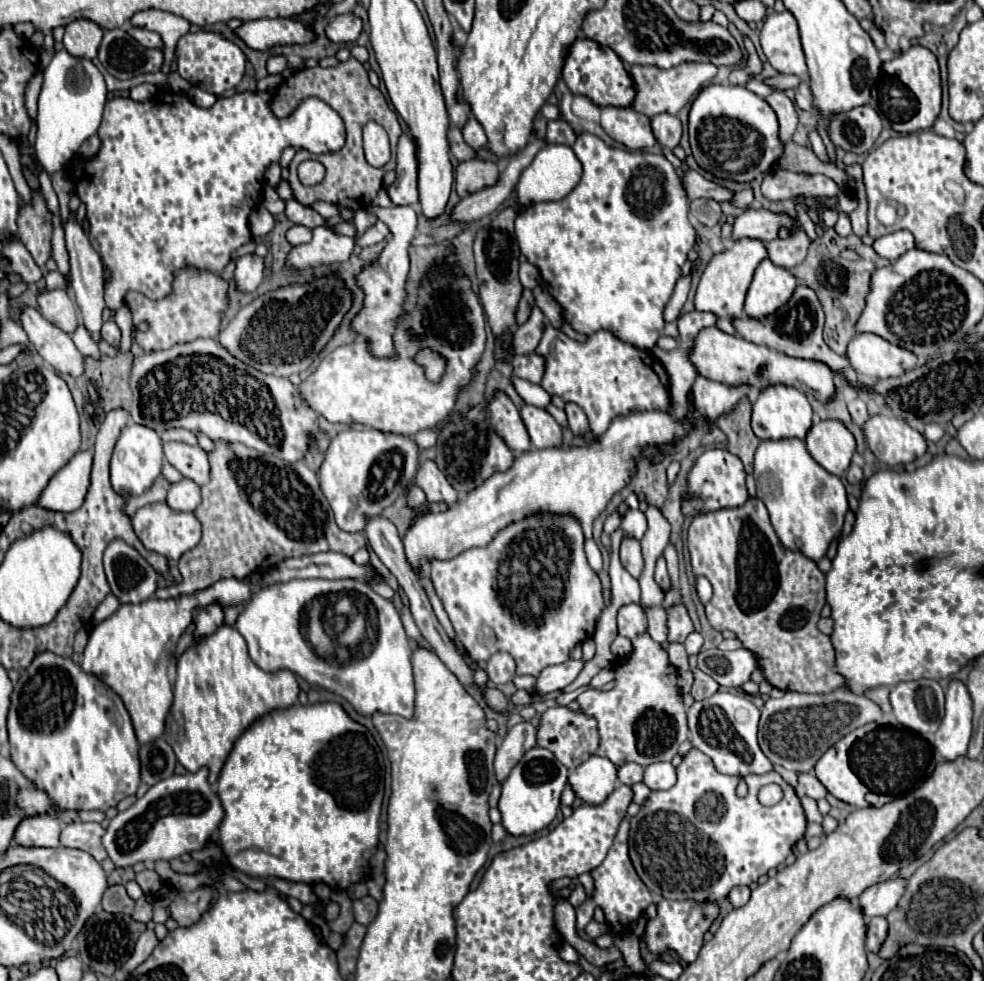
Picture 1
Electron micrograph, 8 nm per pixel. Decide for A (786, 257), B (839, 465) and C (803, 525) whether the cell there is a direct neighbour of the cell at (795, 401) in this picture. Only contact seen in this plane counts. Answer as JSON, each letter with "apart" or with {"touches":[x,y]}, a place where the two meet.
{"A":"apart","B":{"touches":[808,429]},"C":{"touches":[782,438]}}

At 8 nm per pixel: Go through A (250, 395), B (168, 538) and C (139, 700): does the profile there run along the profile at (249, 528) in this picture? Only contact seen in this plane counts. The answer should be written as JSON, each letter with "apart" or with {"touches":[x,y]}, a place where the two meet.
{"A":{"touches":[258,451]},"B":{"touches":[201,535]},"C":{"touches":[213,584]}}

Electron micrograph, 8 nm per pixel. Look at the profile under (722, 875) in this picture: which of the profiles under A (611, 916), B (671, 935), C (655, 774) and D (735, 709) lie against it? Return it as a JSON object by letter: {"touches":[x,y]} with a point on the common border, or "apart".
{"A":{"touches":[634,866]},"B":{"touches":[687,899]},"C":{"touches":[671,786]},"D":{"touches":[714,763]}}

